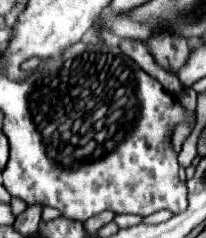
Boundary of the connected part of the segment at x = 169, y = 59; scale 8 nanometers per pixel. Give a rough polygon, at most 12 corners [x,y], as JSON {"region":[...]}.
{"region":[[162,32],[146,42],[154,60],[178,72],[188,60],[186,38]]}

